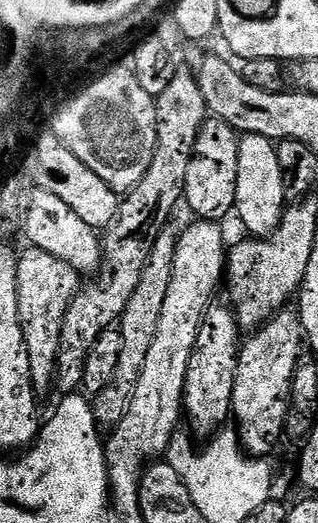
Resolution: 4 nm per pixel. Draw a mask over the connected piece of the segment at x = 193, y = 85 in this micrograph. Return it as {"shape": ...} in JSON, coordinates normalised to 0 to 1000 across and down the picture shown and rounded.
{"shape":[[[569,128],[550,151],[538,151],[538,161],[516,170],[513,182],[487,189],[487,199],[487,304],[475,304],[475,319],[462,319],[462,335],[450,335],[437,352],[381,377],[368,419],[324,453],[324,512],[302,532],[308,537],[296,545],[258,543],[245,551],[198,610],[173,736],[204,755],[245,750],[264,738],[267,688],[286,663],[299,663],[299,648],[377,616],[425,549],[437,549],[437,533],[450,526],[450,511],[462,511],[487,457],[535,428],[582,375],[588,312],[601,312],[613,266],[651,229],[638,174],[626,174],[616,145]]]}

